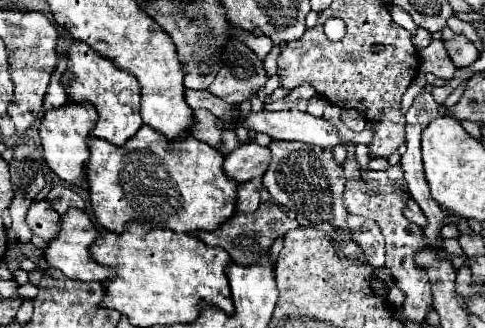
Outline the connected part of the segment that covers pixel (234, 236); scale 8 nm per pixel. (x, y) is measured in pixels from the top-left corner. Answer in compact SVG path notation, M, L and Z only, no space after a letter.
M267 201L267 203L261 203L255 213L237 213L231 221L227 221L227 225L223 225L223 229L217 229L215 233L197 233L197 235L203 237L203 243L207 243L207 245L223 247L235 263L253 265L263 255L269 253L269 249L271 249L271 245L275 243L277 237L283 237L289 229L295 229L297 225L299 223L295 219L289 219L281 211L279 205Z

